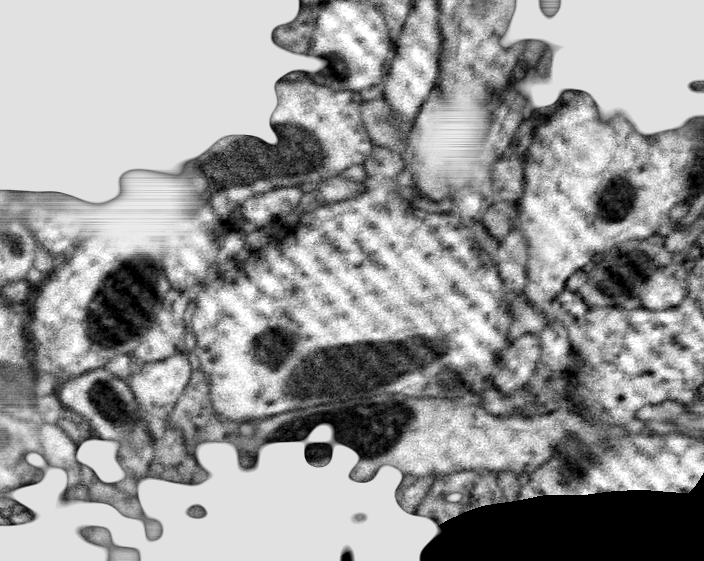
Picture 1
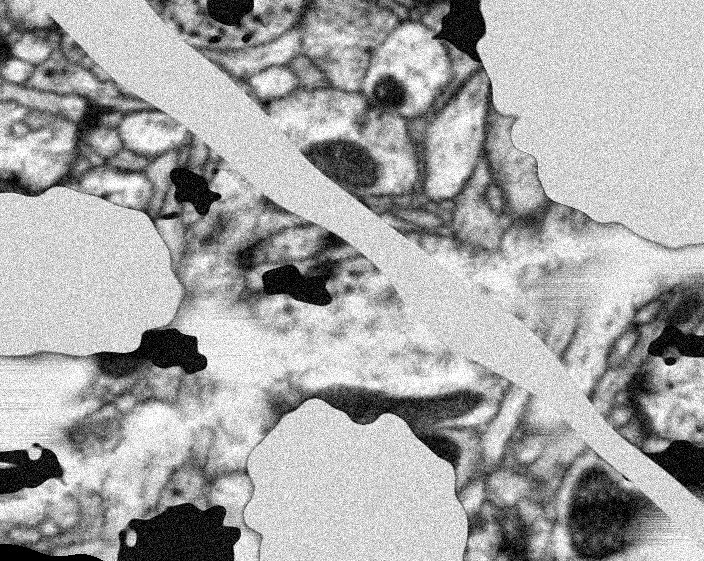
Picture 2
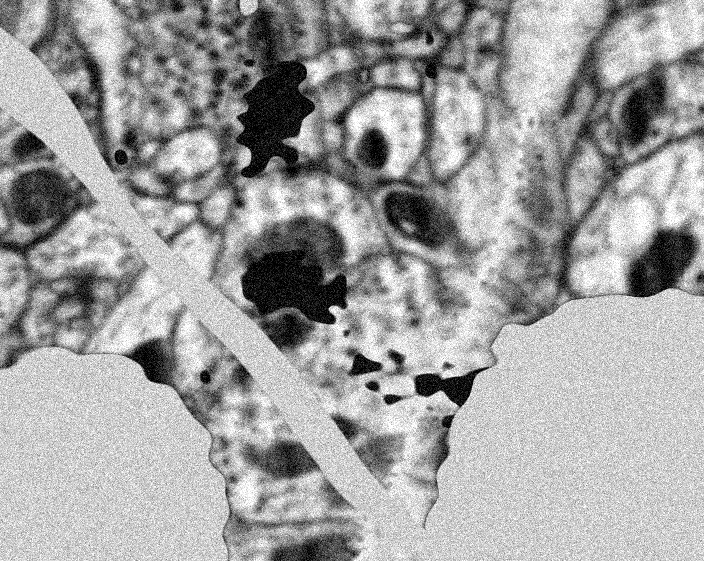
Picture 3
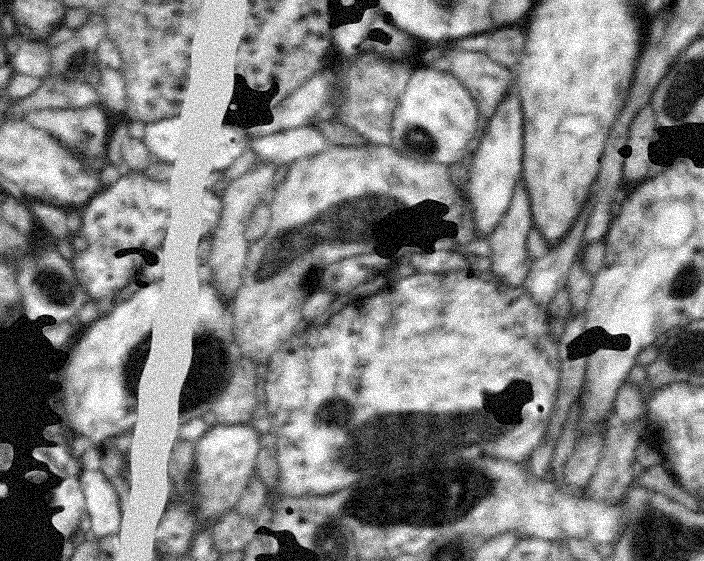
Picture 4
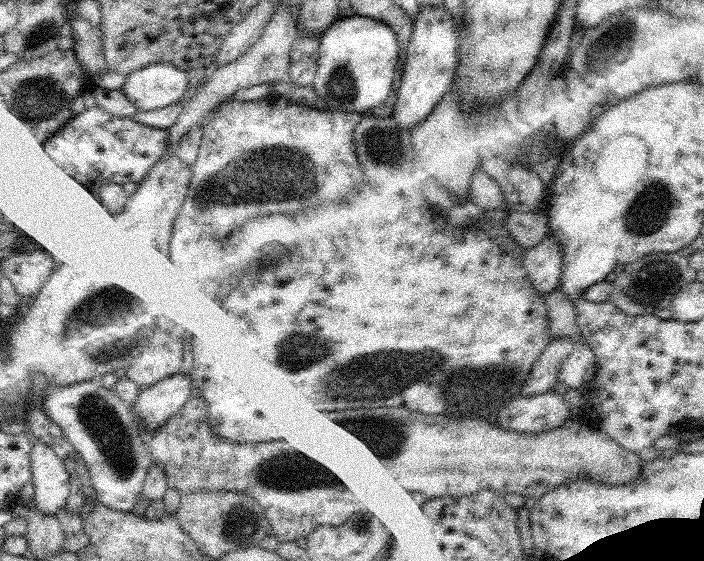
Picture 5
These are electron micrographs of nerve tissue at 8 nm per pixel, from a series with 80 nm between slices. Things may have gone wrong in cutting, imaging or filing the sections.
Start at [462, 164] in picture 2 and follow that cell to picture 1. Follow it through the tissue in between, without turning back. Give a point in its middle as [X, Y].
[414, 74]

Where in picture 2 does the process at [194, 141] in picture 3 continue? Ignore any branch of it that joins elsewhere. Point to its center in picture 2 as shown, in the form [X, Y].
[148, 132]

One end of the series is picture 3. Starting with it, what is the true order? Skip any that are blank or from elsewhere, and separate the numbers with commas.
3, 5, 1, 4, 2

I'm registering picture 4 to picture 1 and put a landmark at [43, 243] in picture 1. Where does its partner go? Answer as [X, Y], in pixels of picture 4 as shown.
[89, 296]

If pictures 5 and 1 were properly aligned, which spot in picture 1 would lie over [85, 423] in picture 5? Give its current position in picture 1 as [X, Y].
[92, 407]

